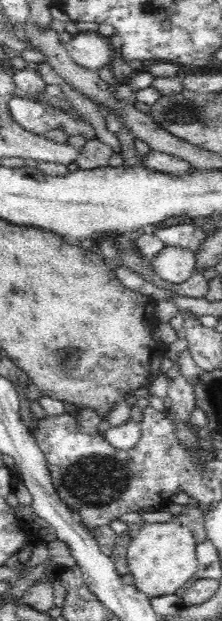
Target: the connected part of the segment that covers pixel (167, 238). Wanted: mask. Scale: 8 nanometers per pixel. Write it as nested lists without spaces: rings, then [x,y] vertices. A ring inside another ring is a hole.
[[[176,224],[164,228],[154,228],[153,233],[165,246],[186,248],[194,254],[199,253],[206,234],[194,224]]]

